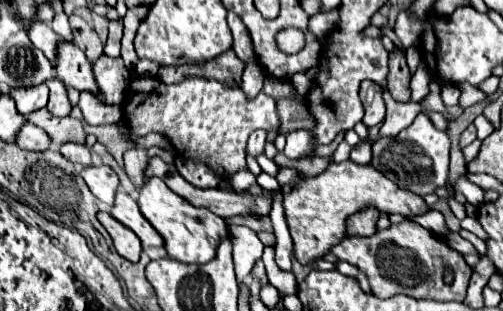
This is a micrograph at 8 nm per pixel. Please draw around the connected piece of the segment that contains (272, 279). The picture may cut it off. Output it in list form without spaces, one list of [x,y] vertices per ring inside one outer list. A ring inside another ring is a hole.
[[[264,248],[264,256],[262,256],[262,262],[266,266],[266,272],[268,272],[268,282],[272,286],[276,286],[280,292],[284,294],[296,294],[296,280],[294,280],[294,274],[292,272],[284,272],[276,266],[274,262],[274,248]]]

